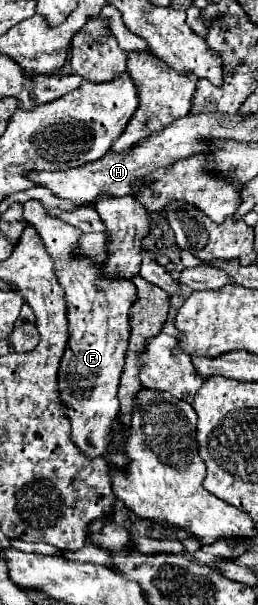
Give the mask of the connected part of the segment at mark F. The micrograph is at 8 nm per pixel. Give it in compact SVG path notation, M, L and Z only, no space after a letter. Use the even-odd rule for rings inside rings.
M40 200L24 202L24 218L36 226L44 240L44 246L54 260L58 284L64 290L70 338L58 378L60 400L68 406L68 418L72 422L72 440L86 456L104 456L108 450L112 418L116 418L120 410L116 394L130 340L130 308L138 298L136 286L128 278L108 278L104 274L104 264L74 254L82 230L50 216Z

